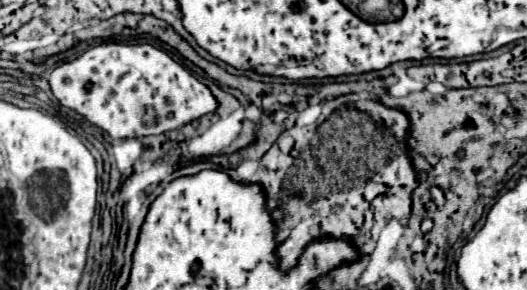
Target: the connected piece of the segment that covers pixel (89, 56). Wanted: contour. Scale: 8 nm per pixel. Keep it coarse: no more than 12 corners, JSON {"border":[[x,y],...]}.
{"border":[[103,42],[52,70],[62,106],[112,138],[218,106],[150,44]]}

